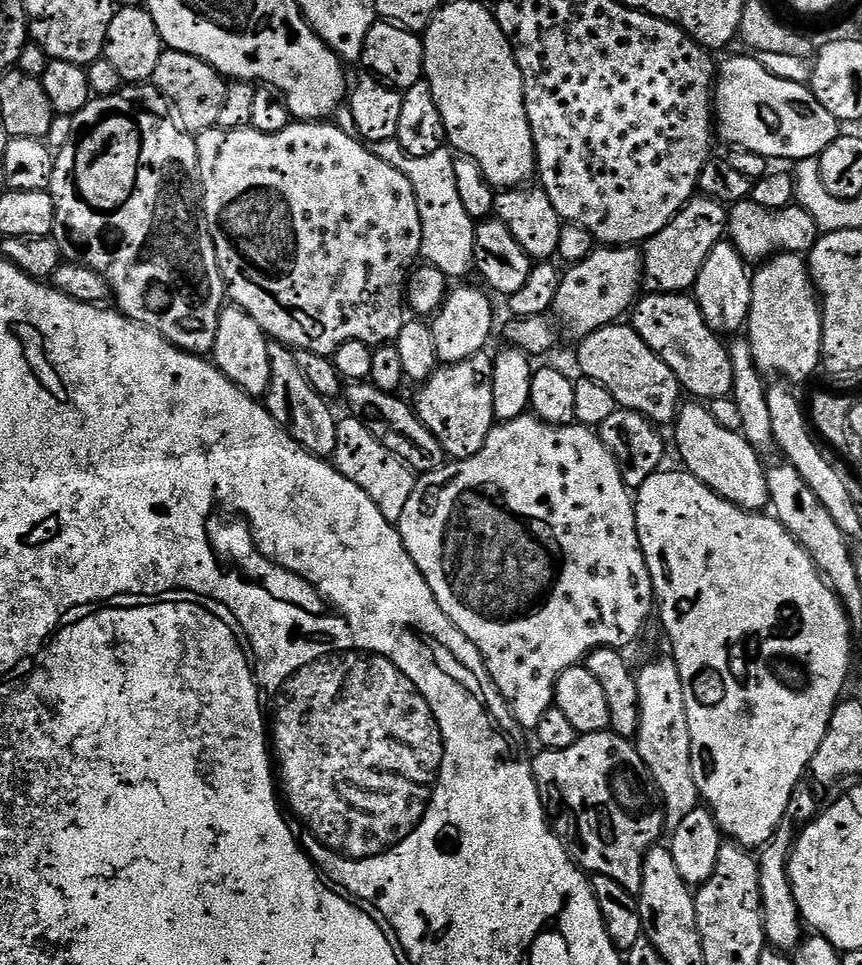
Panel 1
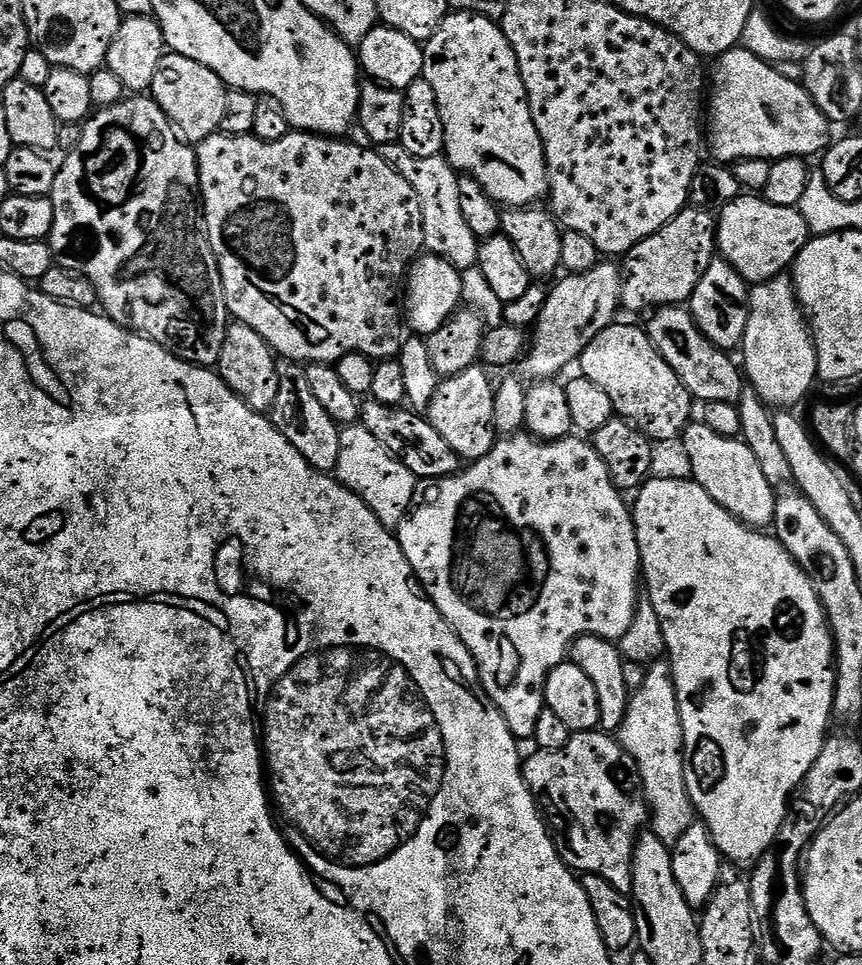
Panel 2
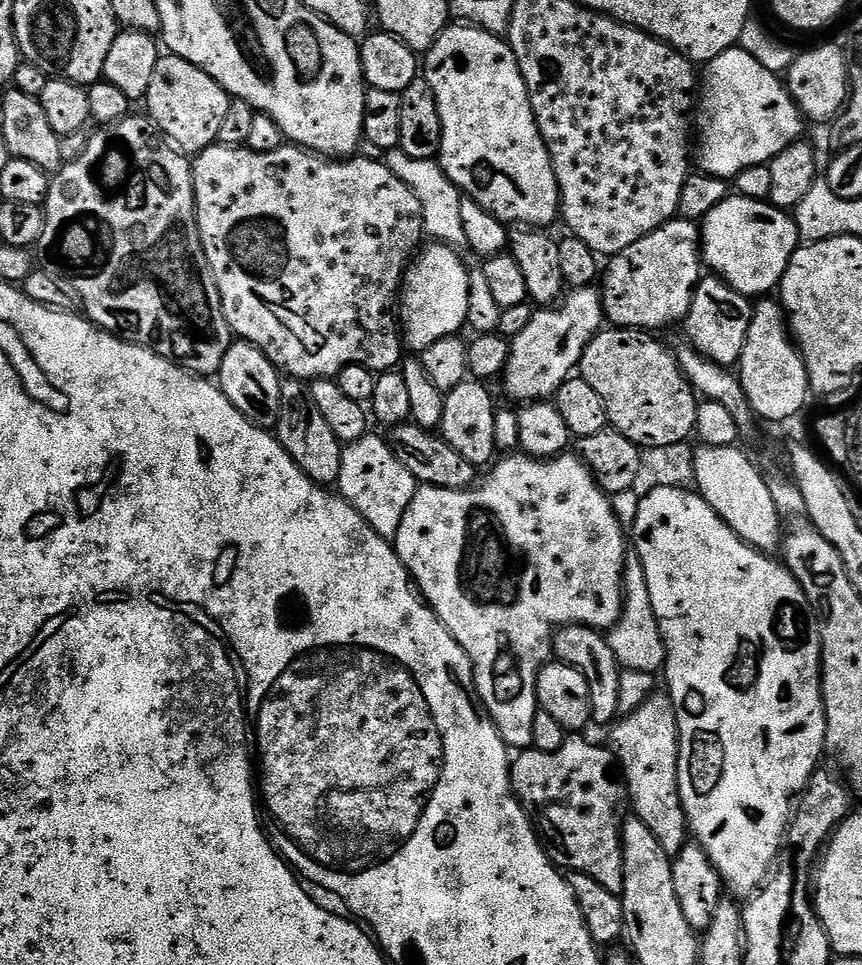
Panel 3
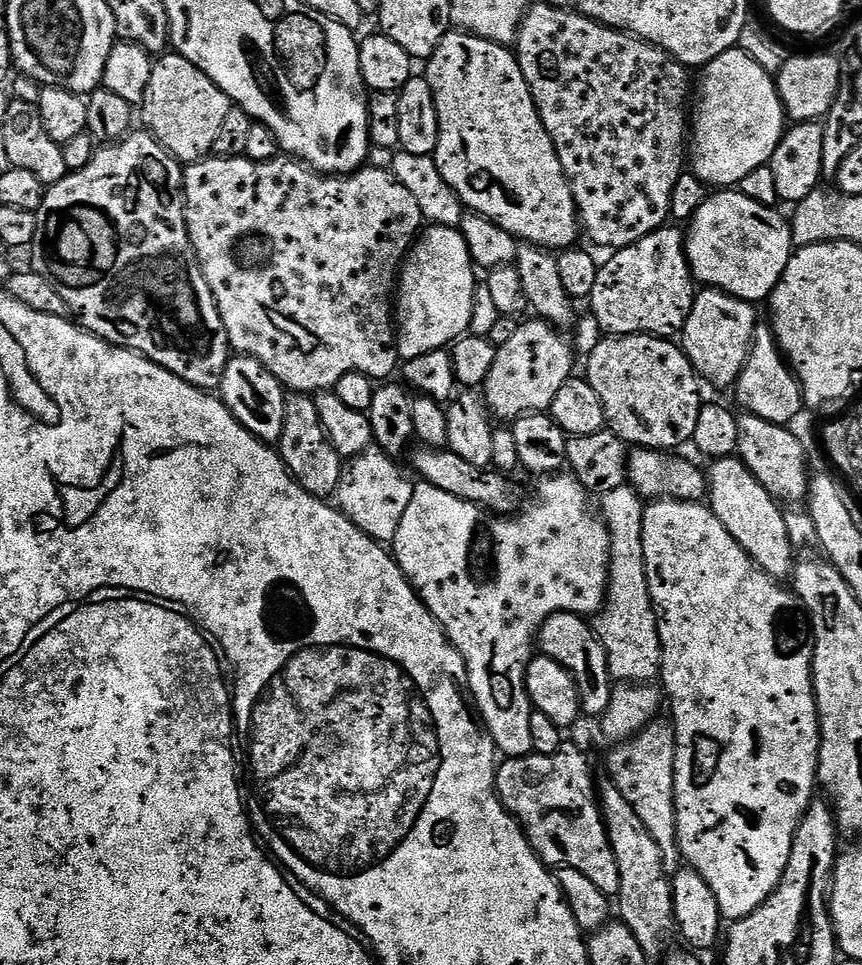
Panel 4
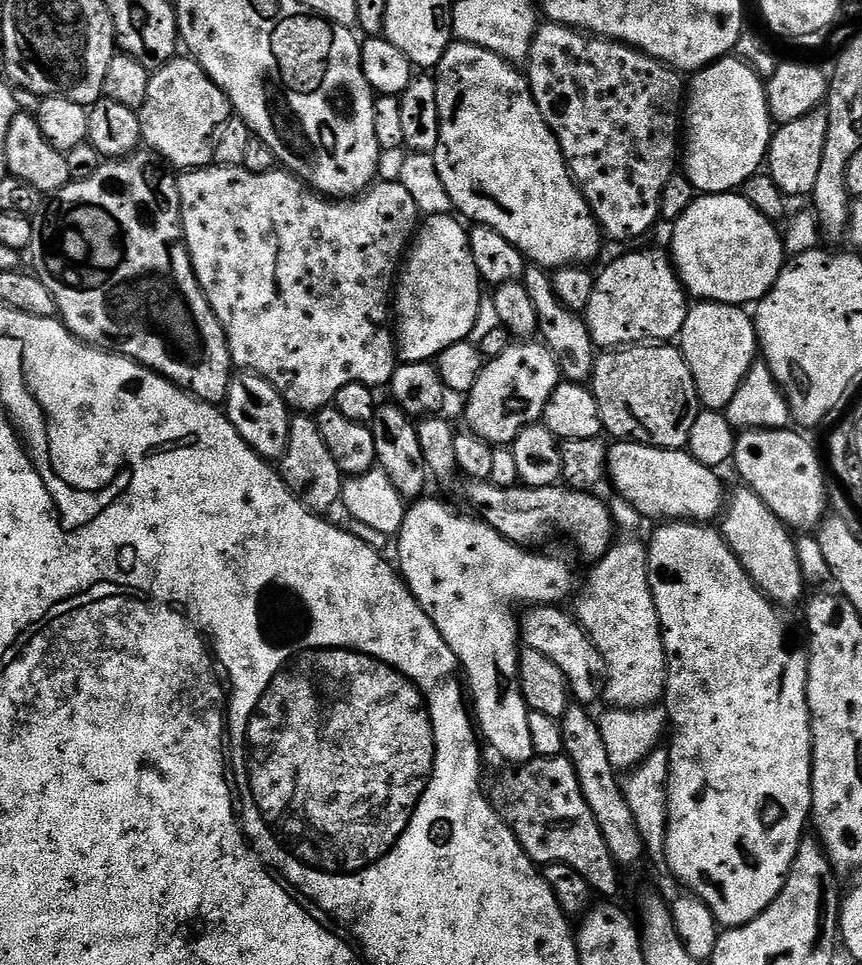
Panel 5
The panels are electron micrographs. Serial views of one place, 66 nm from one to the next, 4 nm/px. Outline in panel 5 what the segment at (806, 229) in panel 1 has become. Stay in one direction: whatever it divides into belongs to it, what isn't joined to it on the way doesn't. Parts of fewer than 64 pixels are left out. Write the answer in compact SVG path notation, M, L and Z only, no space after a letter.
M735 191L697 195L691 206L674 221L671 228L672 262L684 284L684 291L689 297L700 302L709 300L715 304L755 305L774 286L786 263L781 229L770 218L766 218L766 214L756 209L743 194L737 194Z

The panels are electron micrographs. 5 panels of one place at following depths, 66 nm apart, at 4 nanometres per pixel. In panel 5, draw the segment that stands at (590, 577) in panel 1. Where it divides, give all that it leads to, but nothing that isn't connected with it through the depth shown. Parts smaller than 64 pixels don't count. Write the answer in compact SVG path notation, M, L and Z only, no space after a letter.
M421 498L407 509L396 540L400 540L396 544L396 556L400 559L398 571L412 597L420 603L430 622L434 622L438 634L442 634L446 646L450 646L458 658L483 743L487 747L489 744L500 756L535 757L534 742L530 739L530 709L520 692L520 626L512 607L515 604L556 606L564 602L560 600L573 595L572 568L556 556L543 556L540 553L543 551L529 550L510 542L475 515L463 516L440 500L428 499Z

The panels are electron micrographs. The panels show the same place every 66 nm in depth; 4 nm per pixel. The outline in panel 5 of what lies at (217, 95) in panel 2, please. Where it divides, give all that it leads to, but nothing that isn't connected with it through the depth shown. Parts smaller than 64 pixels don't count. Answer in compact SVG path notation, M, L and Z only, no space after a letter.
M177 58L155 69L150 75L150 90L146 90L146 102L142 102L138 111L143 147L155 152L165 165L176 170L209 167L212 164L214 134L218 126L222 126L222 122L226 122L229 116L233 115L228 95L209 78L199 62L191 58Z

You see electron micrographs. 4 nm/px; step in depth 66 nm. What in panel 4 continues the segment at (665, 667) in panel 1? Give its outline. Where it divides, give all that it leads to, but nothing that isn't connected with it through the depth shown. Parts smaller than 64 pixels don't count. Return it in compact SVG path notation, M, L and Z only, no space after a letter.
M657 718L646 725L637 736L620 742L608 756L611 782L622 790L622 798L638 813L642 826L650 830L650 838L658 842L664 855L664 867L672 870L681 863L680 849L676 847L676 807L674 806L674 758L676 757L676 730L667 719Z

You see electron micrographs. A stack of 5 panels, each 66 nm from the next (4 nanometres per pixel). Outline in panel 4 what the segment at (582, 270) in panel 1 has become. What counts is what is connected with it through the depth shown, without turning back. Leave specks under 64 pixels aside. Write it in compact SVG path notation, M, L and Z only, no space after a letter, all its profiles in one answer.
M531 319L517 323L512 337L497 347L494 366L490 366L490 374L482 385L489 413L500 422L515 422L519 416L529 416L532 412L548 412L554 394L573 375L572 348L564 337L567 335L544 320Z

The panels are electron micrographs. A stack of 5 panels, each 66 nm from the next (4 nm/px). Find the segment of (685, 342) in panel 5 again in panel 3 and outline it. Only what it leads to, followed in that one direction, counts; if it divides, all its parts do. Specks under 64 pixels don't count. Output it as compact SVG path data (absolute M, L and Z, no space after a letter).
M708 274L696 287L692 305L688 311L687 343L698 352L713 360L716 364L736 366L740 363L742 346L746 346L746 334L750 330L753 301L747 296L738 294L727 282L715 274Z

